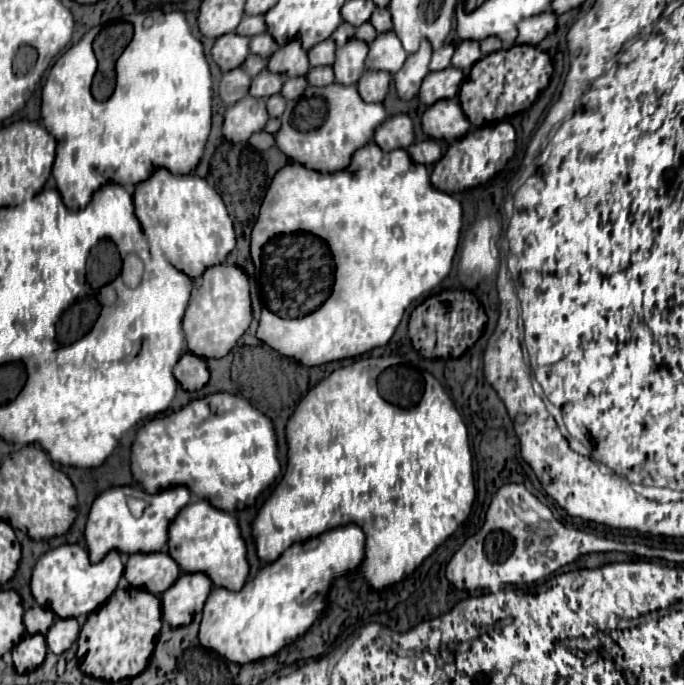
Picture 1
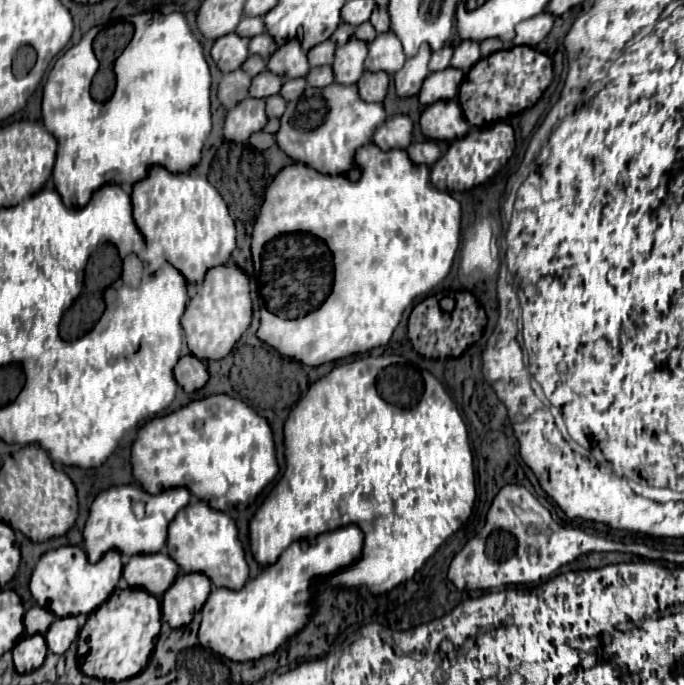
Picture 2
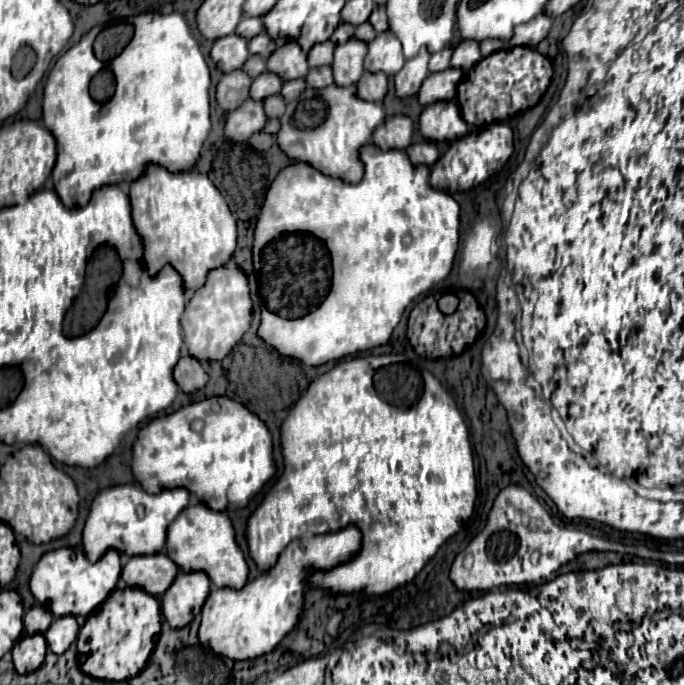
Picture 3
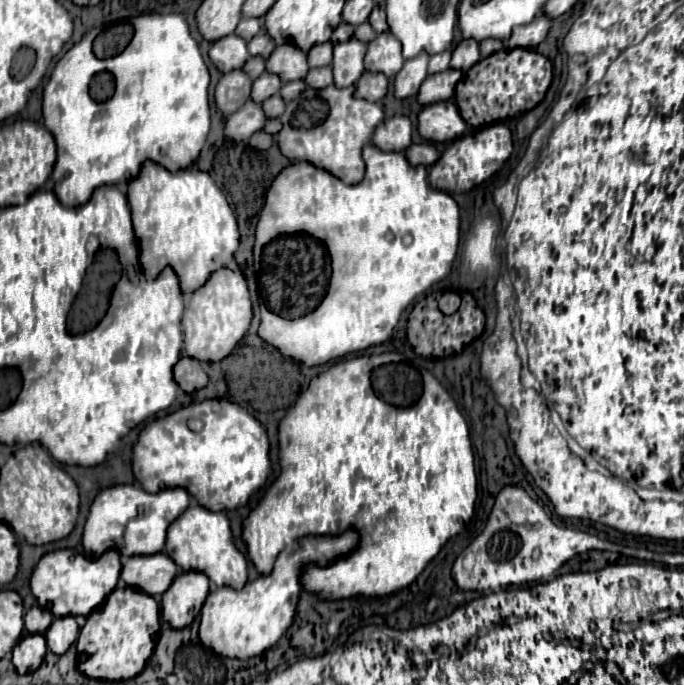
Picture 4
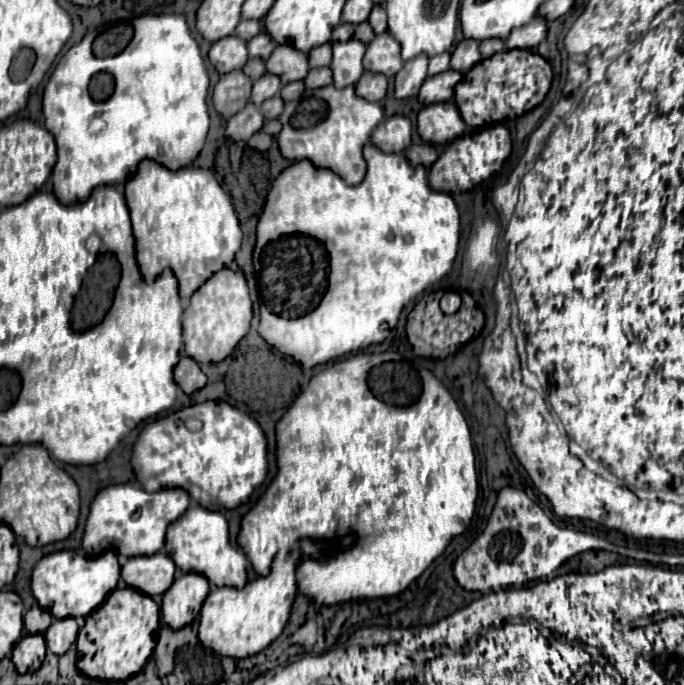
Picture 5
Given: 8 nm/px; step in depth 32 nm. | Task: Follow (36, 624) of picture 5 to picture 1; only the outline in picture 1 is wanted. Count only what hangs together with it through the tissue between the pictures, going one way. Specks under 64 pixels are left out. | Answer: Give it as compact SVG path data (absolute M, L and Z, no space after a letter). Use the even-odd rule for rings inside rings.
M34 606L24 614L24 626L28 634L46 634L52 622L54 622L54 612L40 606Z

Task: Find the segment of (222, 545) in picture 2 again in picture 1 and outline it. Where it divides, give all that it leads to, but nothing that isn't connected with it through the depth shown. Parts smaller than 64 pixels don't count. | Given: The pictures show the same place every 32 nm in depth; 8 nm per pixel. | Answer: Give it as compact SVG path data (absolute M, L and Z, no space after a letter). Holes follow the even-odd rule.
M206 500L184 506L168 528L168 554L178 562L182 572L204 572L214 586L238 590L244 586L250 566L246 560L246 544L234 516L212 508Z

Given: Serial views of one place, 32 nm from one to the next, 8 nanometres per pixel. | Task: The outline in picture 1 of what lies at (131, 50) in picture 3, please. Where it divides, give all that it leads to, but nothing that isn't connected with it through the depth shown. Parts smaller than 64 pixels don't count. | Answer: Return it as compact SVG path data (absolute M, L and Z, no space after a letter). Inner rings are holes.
M160 10L130 14L128 22L134 24L134 38L116 60L116 88L114 94L98 102L92 98L90 86L96 72L93 51L94 36L102 29L88 30L78 44L68 48L52 66L42 88L42 122L44 128L56 138L56 162L52 176L56 188L70 210L84 208L90 196L104 184L134 186L150 176L154 168L166 168L174 174L188 174L202 158L206 138L210 134L212 118L212 78L204 56L202 42L192 36L186 16L182 12L164 14Z

